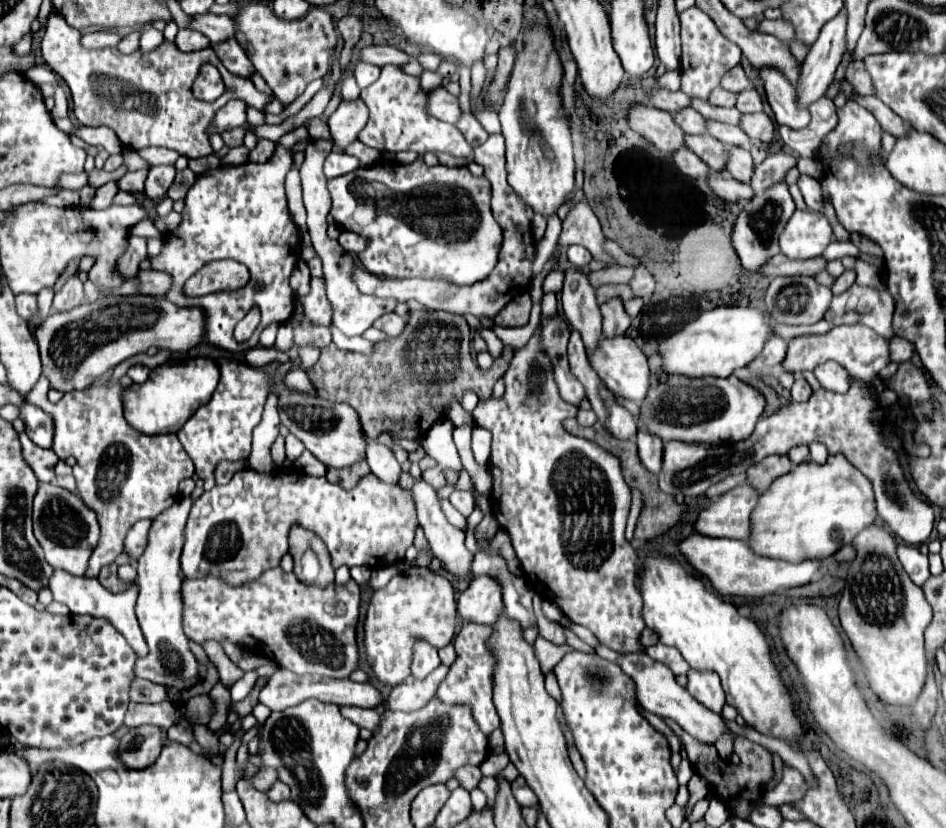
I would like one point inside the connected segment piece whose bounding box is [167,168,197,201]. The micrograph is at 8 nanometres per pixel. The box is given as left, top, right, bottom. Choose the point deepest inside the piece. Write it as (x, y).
(184, 179)

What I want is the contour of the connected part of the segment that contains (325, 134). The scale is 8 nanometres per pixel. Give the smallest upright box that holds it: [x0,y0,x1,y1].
[305,118,331,140]

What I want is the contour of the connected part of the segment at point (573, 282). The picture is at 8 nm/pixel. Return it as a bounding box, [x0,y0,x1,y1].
[561,270,601,354]

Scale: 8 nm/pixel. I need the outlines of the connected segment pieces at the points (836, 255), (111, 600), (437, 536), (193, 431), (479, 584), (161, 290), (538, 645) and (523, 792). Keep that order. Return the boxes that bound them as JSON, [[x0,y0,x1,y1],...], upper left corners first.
[[821,241,860,261],[49,570,147,656],[411,478,473,576],[177,356,271,490],[457,576,503,624],[137,270,171,296],[535,636,573,672],[511,776,539,808]]

